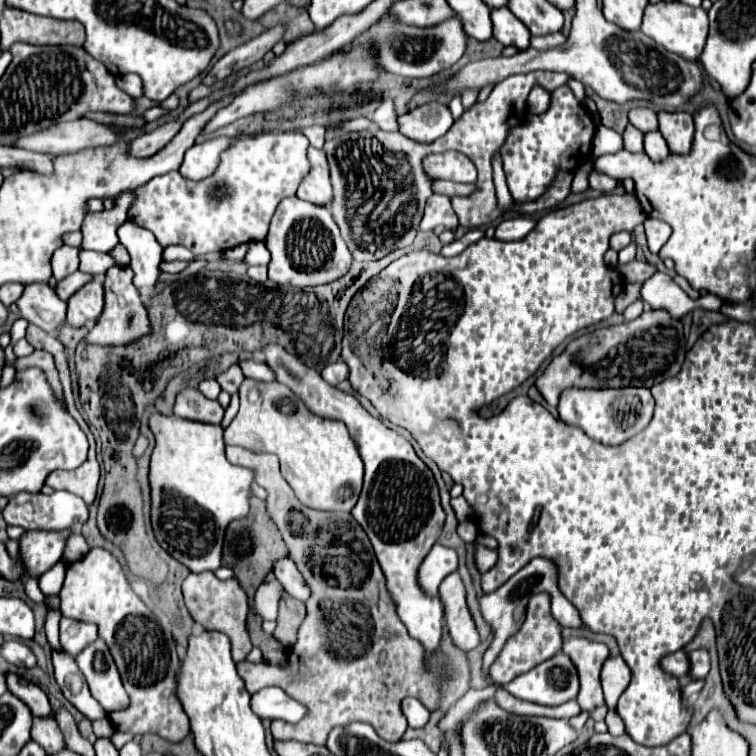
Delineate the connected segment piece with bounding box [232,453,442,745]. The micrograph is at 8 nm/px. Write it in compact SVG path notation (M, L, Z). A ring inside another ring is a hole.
M264 453L264 463L250 465L250 469L254 471L254 481L268 493L266 511L288 547L288 557L306 579L310 597L306 601L306 619L298 629L298 639L288 649L288 663L246 663L244 657L252 651L252 641L248 639L250 647L232 649L238 675L244 679L250 695L262 687L276 685L308 709L306 717L298 723L272 719L274 739L324 745L334 727L362 721L370 723L384 741L400 741L406 731L406 717L400 711L400 703L408 697L408 691L410 697L418 697L428 711L438 707L442 673L440 653L434 657L434 669L426 671L422 645L408 635L398 619L370 539L350 513L322 513L304 507L280 475L276 455ZM314 529L320 529L320 533L310 549L310 557L308 547L310 541L314 541Z

